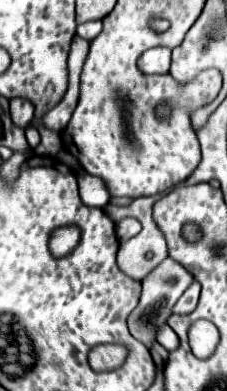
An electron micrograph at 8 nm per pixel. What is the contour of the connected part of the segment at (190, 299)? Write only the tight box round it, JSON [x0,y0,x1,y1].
[173,281,201,315]

